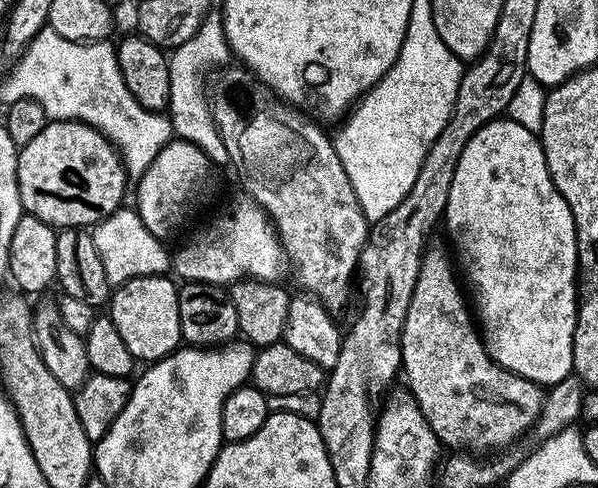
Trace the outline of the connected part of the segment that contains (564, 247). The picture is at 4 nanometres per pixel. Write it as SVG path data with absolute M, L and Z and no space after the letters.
M498 119L496 121L488 121L483 127L479 127L479 131L475 131L475 135L471 135L471 139L467 143L467 147L463 147L463 155L459 155L459 163L455 167L455 179L451 179L451 191L447 195L447 203L445 204L444 220L449 220L449 229L453 232L453 241L457 244L457 253L461 256L461 265L465 268L465 277L469 280L469 285L473 288L473 301L477 304L475 307L475 317L479 322L479 332L484 340L486 349L489 350L489 356L497 362L498 365L509 369L513 373L518 373L520 377L526 377L529 381L535 381L542 387L552 387L558 383L564 382L568 373L574 372L573 367L573 332L577 326L577 303L579 300L579 282L577 280L577 232L575 231L575 219L571 215L568 203L563 199L563 195L555 187L553 177L549 173L547 167L547 159L545 158L545 149L541 146L538 134L527 127L520 126L519 123L510 119Z

